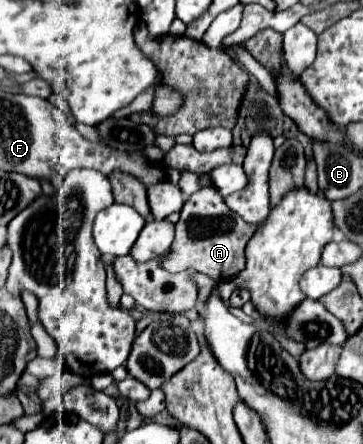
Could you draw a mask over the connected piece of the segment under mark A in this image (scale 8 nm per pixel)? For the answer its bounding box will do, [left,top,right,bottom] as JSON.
[164,187,256,281]

